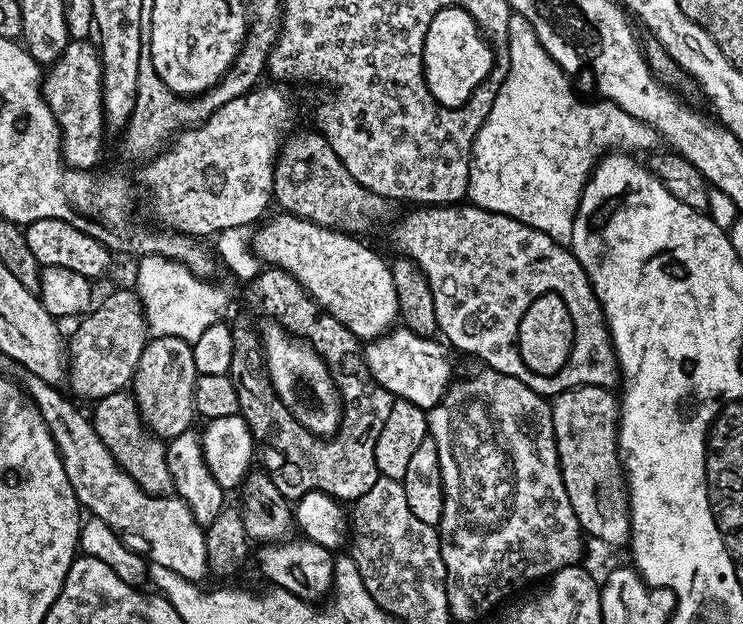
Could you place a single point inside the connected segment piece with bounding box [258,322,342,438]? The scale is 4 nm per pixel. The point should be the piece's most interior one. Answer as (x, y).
(300, 378)

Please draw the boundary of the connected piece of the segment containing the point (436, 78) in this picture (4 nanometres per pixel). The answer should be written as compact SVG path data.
M446 7L434 14L424 39L423 62L427 88L444 108L464 107L472 92L487 81L496 64L492 48L473 16L460 7Z

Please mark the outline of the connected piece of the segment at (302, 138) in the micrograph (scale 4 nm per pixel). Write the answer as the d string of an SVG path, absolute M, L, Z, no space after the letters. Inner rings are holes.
M319 131L298 132L283 141L276 156L272 193L275 205L283 213L355 236L397 217L395 201L362 186Z

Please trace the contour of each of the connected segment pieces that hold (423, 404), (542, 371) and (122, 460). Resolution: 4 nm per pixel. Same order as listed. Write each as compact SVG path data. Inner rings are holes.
M403 326L393 327L375 340L367 341L362 351L368 363L368 375L375 383L381 384L395 399L414 402L414 406L425 410L440 402L453 379L449 349L439 339L415 336Z
M471 202L456 204L438 204L435 206L416 206L399 217L395 221L396 226L396 252L401 256L407 256L422 270L426 276L426 282L430 282L430 290L434 294L434 314L436 315L436 327L439 335L453 349L465 352L468 356L477 356L481 365L492 368L496 372L501 372L507 376L513 376L521 380L527 388L533 388L539 396L554 398L559 392L565 392L571 388L581 388L587 384L602 386L612 390L617 387L621 379L619 368L616 366L616 350L612 347L612 339L608 337L608 323L604 321L604 311L600 309L600 303L596 301L596 295L592 289L592 284L588 281L588 275L582 270L582 266L572 255L565 245L554 242L546 232L534 230L506 214L491 212L485 208L477 208ZM544 296L544 336L520 336L520 323L524 320L524 315L532 308L535 300L540 300Z
M131 391L115 392L106 394L106 398L95 401L93 412L90 412L92 426L98 438L110 450L110 454L118 462L118 466L146 494L151 496L170 496L173 495L172 479L170 470L166 466L167 443L155 436L140 417L140 411L136 405L136 399L132 396Z

